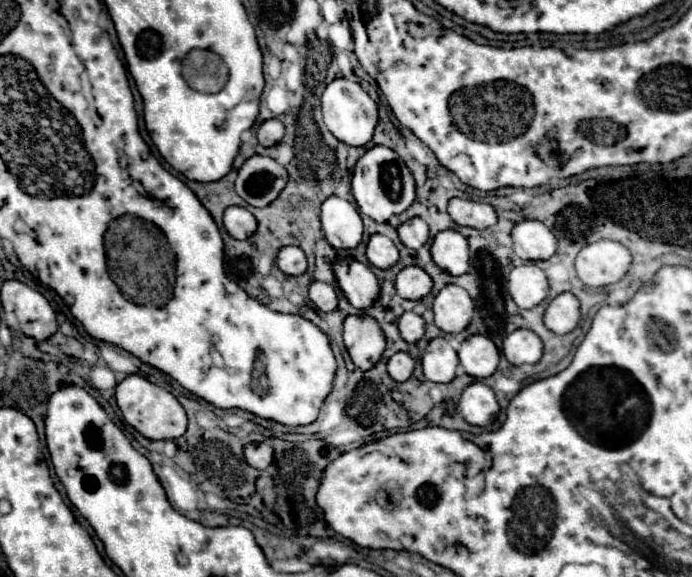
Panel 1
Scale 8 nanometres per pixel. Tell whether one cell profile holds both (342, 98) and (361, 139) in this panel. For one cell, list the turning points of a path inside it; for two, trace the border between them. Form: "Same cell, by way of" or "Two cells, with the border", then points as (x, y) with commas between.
Same cell, by way of (347, 119)

